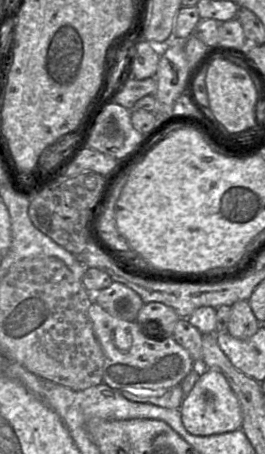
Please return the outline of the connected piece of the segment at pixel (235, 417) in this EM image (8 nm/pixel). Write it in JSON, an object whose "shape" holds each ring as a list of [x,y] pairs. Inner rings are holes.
{"shape":[[[202,369],[202,375],[199,377],[190,393],[183,399],[180,411],[184,427],[190,434],[196,436],[208,436],[235,431],[240,429],[243,423],[239,401],[225,376],[217,370]]]}

